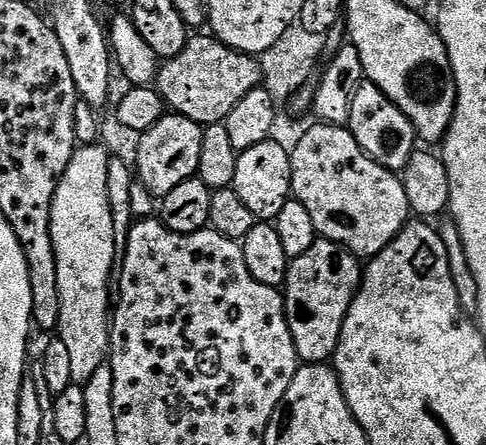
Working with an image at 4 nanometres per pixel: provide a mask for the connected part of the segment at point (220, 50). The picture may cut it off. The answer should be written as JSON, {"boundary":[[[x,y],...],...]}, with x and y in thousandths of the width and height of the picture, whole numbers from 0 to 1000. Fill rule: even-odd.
{"boundary":[[[424,79],[385,85],[374,117],[327,148],[321,180],[321,202],[340,238],[414,281],[465,270],[486,227],[539,187],[539,146],[525,126],[481,115],[453,90]]]}

